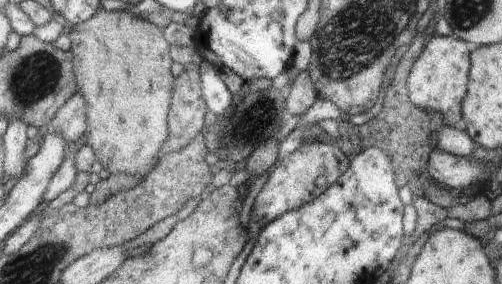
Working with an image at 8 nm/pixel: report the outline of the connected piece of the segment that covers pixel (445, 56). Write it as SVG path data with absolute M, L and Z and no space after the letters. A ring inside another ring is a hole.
M434 35L425 43L423 51L408 75L408 99L414 106L422 110L435 110L440 113L448 126L464 128L461 107L467 94L470 70L471 53L468 51L466 42L454 36Z

